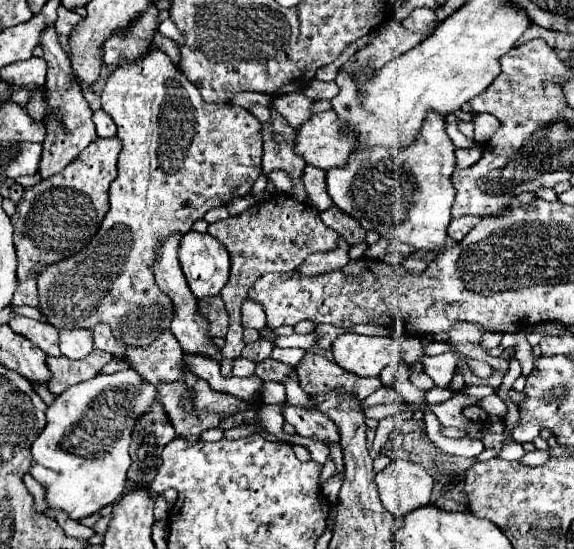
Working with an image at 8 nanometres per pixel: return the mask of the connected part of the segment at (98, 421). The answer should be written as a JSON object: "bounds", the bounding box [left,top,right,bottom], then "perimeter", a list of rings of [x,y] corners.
{"bounds":[30,369,154,519],"perimeter":[[[124,369],[112,375],[100,373],[90,381],[66,389],[54,399],[54,403],[46,409],[46,427],[32,443],[34,463],[30,469],[30,475],[46,489],[48,507],[62,509],[72,519],[82,519],[118,501],[126,485],[126,471],[132,463],[128,447],[134,423],[150,411],[154,395],[154,385],[144,383],[144,379],[134,369]]]}

